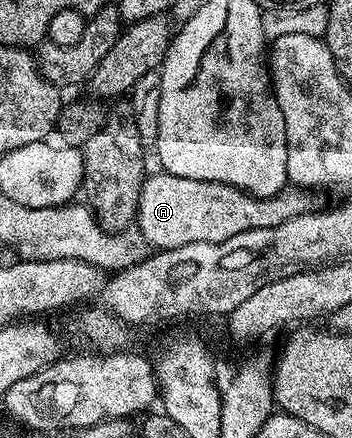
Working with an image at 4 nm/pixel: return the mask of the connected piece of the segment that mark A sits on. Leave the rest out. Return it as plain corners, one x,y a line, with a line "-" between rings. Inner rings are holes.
158,173
159,175
148,174
143,181
143,188
139,194
139,213
137,216
137,231
142,235
144,243
152,248
168,251
169,249
177,249
181,245
189,245
193,241
209,241
210,243
220,243
221,241
229,241
229,237
237,237
237,233
245,233
249,229
261,229
262,227
272,227
273,225
281,225
283,221
289,221
298,215
306,215
312,210
313,204
306,190
303,189
284,189
277,192
273,197
268,199
254,199
252,195
247,195
243,191
237,190
236,187
230,187
224,183
214,183
213,181
193,181
189,177
177,177
176,175
168,175
166,173

